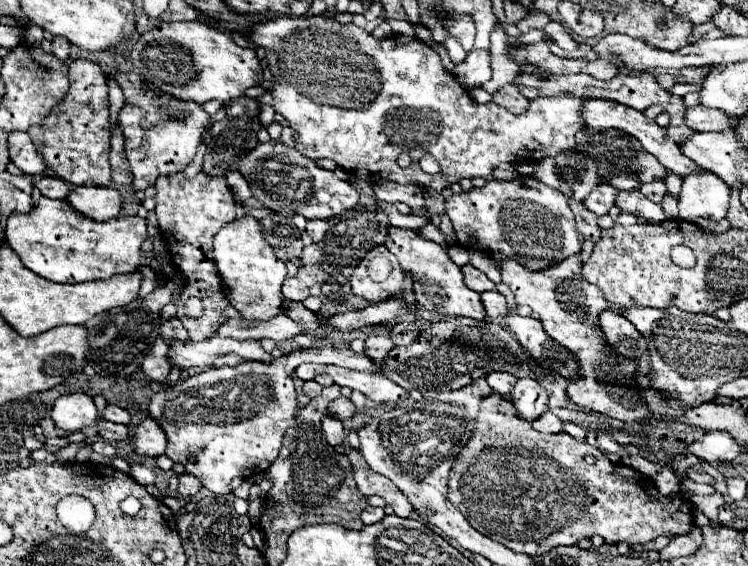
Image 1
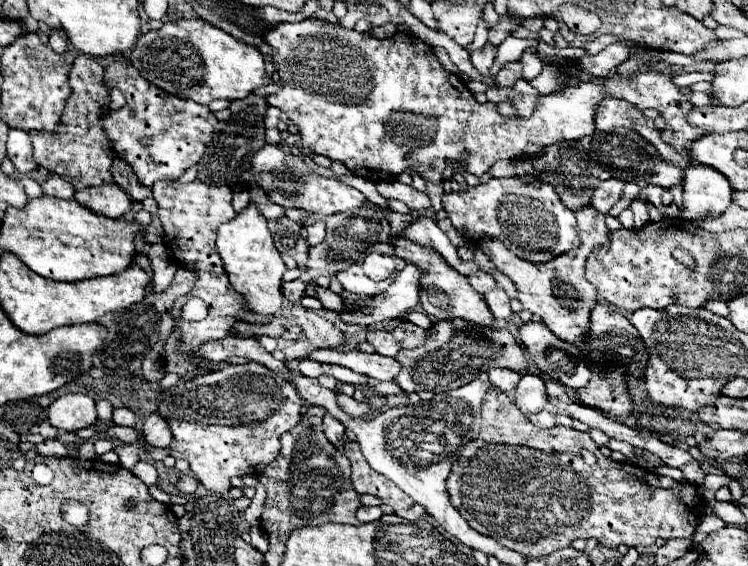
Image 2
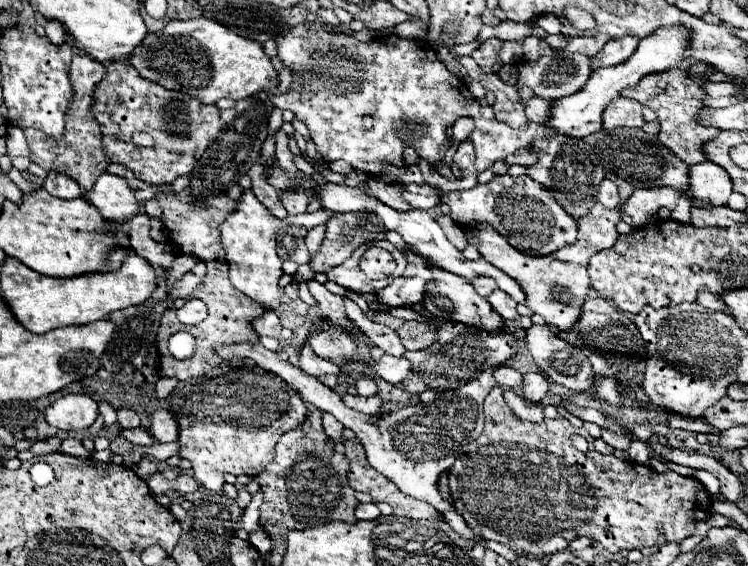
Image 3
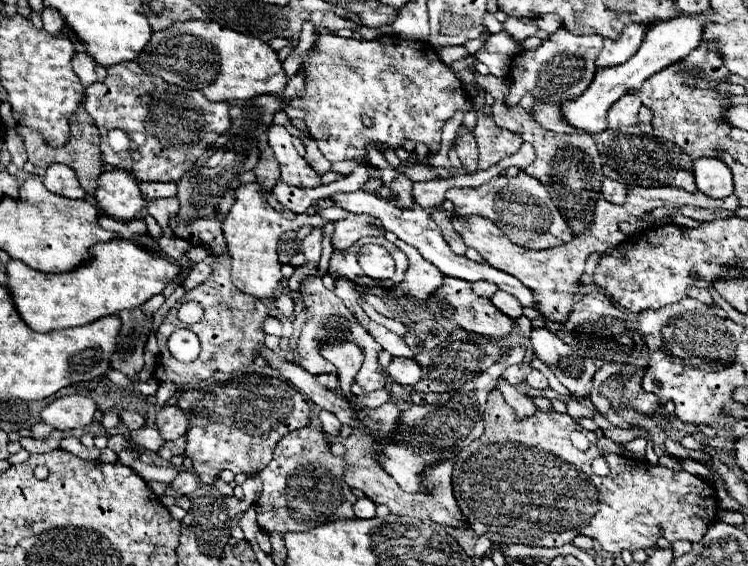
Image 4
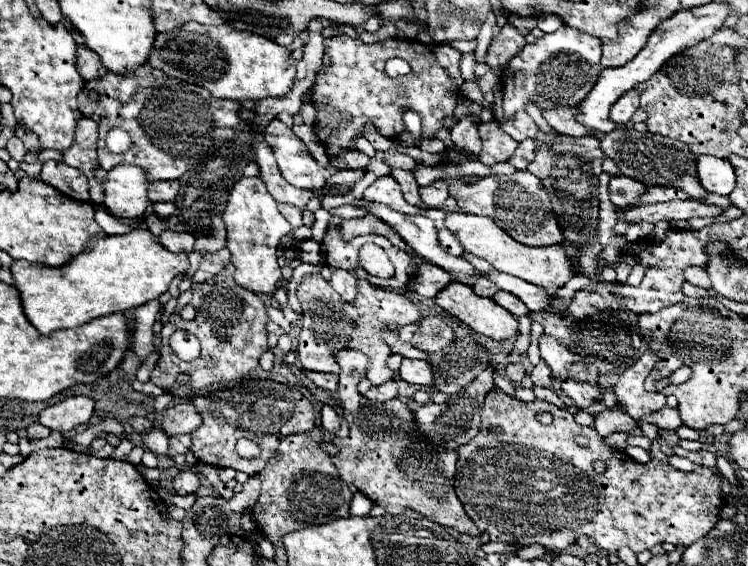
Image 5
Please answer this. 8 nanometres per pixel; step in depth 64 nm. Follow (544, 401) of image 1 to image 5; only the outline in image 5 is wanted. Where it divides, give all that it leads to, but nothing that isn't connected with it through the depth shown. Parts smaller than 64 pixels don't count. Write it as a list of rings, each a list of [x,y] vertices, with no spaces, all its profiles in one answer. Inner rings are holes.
[[[540,362],[538,366],[534,366],[530,380],[534,386],[548,386],[550,384],[550,370],[548,366],[544,366],[544,362]]]

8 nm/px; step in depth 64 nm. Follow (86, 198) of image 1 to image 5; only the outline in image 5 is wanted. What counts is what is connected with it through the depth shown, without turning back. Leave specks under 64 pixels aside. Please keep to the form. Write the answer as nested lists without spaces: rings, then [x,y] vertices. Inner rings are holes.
[[[116,166],[102,180],[102,206],[116,218],[138,218],[150,206],[148,180],[138,166]]]

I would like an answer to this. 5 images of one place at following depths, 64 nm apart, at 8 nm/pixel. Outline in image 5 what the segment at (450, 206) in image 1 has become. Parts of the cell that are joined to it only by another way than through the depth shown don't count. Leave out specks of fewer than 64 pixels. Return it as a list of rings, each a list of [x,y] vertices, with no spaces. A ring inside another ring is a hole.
[[[518,170],[512,176],[486,176],[476,184],[462,184],[460,180],[448,180],[448,184],[450,196],[458,202],[460,212],[490,216],[516,242],[526,246],[552,246],[564,242],[546,188],[540,178],[532,176],[528,170]]]

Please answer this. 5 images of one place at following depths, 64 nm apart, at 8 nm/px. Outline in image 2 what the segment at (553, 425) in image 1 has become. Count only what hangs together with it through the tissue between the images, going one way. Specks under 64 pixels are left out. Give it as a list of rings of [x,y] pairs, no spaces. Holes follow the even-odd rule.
[[[542,410],[540,414],[530,414],[530,422],[538,428],[554,428],[558,424],[548,410]]]

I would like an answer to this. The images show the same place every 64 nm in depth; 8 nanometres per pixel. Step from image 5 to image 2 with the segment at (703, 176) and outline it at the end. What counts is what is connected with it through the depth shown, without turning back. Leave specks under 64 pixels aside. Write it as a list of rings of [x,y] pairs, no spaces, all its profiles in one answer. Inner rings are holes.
[[[690,166],[684,172],[684,198],[682,198],[682,218],[698,220],[698,218],[716,218],[726,212],[732,202],[732,188],[722,174],[716,174],[710,166]]]

